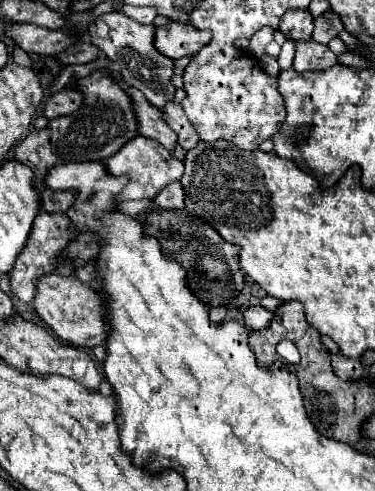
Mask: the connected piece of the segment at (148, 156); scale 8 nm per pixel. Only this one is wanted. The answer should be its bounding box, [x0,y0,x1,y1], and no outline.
[107,135,183,201]

